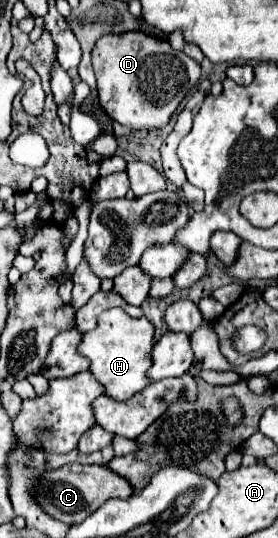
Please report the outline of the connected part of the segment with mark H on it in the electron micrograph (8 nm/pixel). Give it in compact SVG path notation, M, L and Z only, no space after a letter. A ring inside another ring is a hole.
M117 307L99 315L99 325L93 331L83 333L77 351L91 361L89 371L103 385L107 397L115 401L125 401L149 385L147 371L151 367L153 333L155 327L145 317L133 319Z

